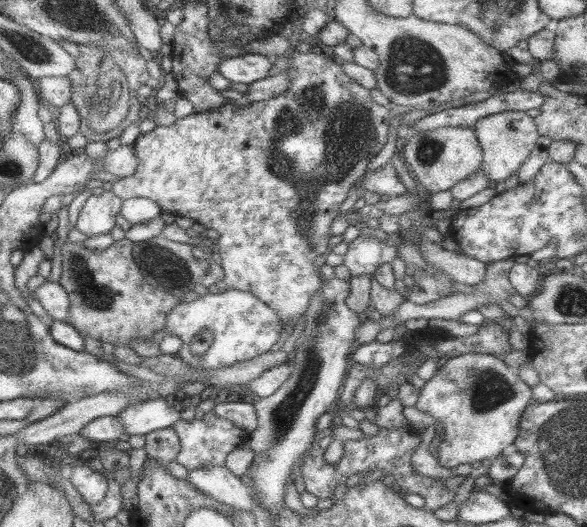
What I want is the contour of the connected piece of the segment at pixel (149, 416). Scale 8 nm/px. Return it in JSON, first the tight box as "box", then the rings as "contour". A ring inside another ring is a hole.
{"box":[116,396,180,437],"contour":[[[152,396],[126,406],[116,419],[122,423],[124,437],[129,437],[171,428],[180,418],[179,412],[170,408],[167,398]]]}

